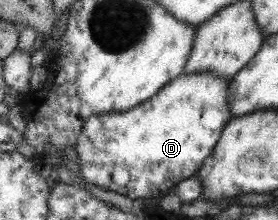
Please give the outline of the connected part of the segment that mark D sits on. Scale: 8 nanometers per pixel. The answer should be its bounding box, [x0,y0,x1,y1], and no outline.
[75,72,232,199]

